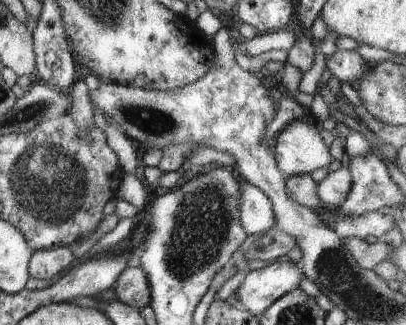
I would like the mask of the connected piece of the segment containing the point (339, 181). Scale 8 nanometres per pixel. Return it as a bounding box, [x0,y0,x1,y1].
[316,165,352,207]

